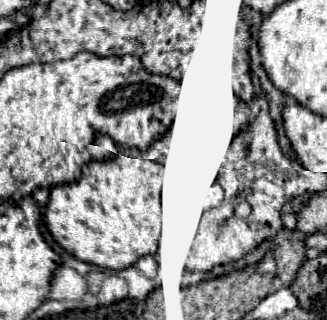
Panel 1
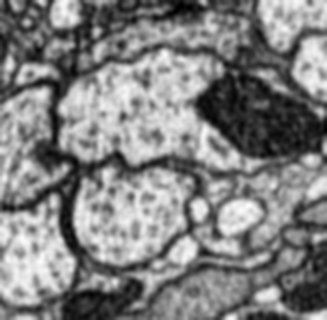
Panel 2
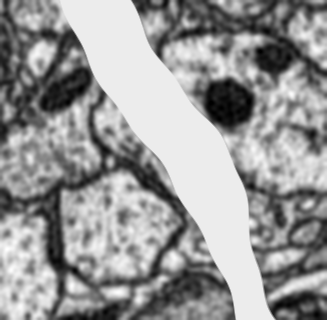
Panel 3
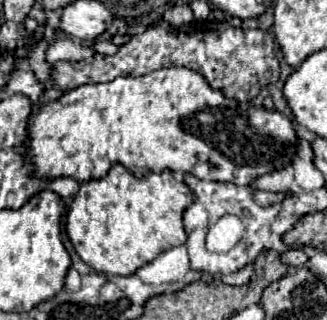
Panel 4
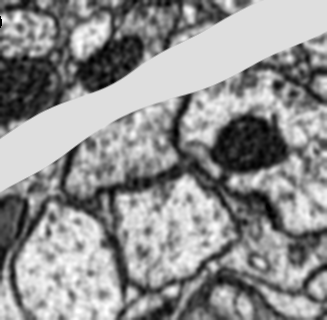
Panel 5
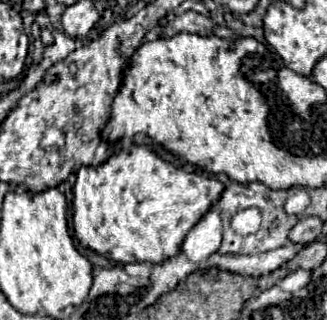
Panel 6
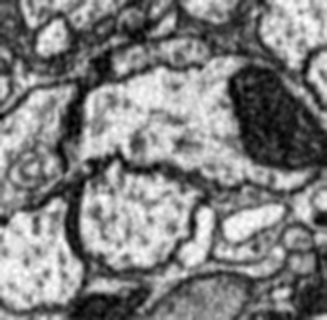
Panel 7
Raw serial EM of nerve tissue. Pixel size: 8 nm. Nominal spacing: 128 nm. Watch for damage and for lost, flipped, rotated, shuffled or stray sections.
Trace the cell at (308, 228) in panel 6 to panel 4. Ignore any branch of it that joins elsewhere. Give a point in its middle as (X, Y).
(295, 256)

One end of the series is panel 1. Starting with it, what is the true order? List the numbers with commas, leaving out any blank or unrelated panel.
1, 4, 2, 7, 6, 3, 5

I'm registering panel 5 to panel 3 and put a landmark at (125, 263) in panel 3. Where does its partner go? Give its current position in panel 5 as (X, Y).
(173, 269)

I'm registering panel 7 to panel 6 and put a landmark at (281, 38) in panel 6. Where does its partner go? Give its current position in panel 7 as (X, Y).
(279, 39)

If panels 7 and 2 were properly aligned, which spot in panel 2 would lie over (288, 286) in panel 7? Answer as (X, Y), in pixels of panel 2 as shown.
(286, 279)

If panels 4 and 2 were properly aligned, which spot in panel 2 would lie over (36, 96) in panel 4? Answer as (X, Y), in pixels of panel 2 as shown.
(27, 93)

